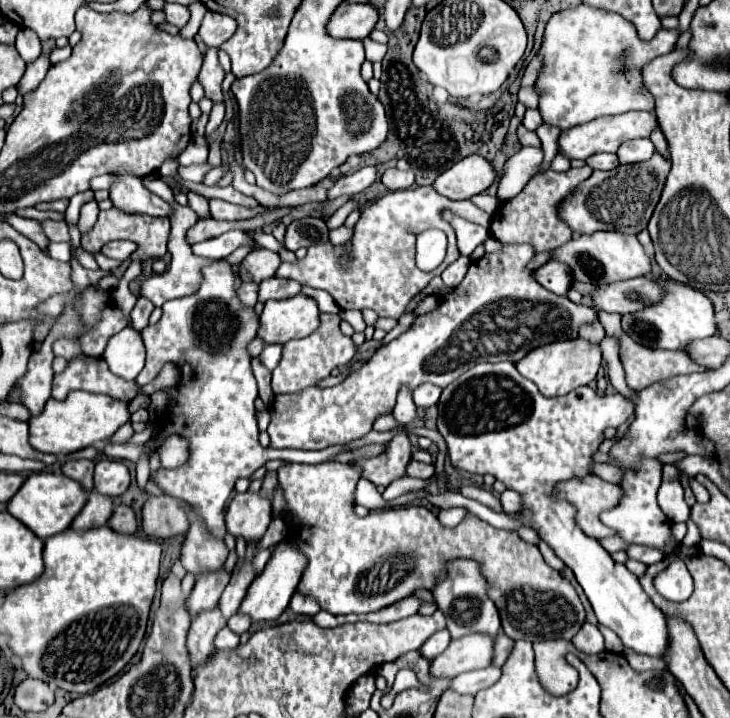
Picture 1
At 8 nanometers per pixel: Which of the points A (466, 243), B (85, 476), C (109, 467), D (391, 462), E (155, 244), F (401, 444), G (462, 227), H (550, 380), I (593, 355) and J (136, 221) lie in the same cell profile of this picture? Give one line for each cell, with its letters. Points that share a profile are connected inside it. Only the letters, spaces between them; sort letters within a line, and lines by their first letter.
A G
B
C
D F
E J
H I

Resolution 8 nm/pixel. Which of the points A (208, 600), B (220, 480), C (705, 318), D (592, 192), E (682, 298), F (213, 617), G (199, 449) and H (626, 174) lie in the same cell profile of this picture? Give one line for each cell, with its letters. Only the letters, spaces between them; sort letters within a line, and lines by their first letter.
A
B G
C E
D H
F

